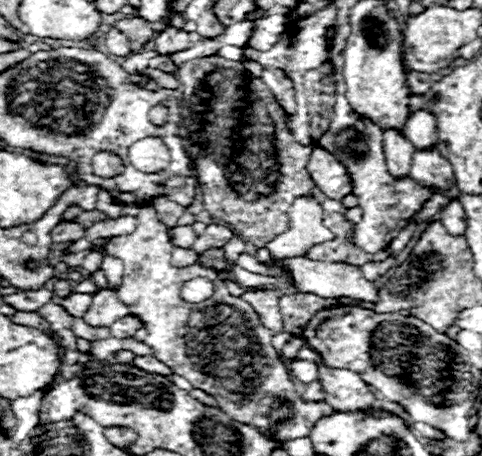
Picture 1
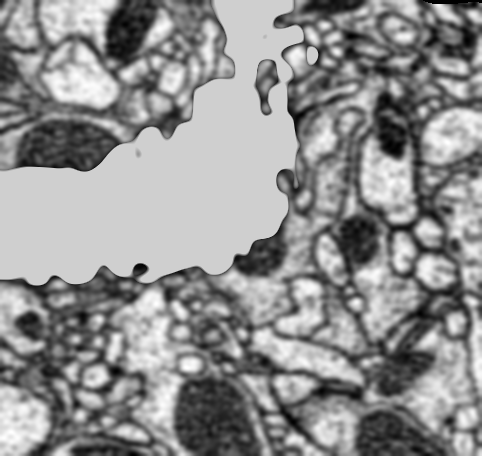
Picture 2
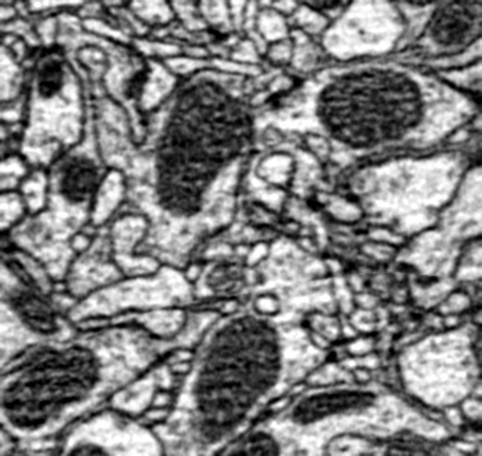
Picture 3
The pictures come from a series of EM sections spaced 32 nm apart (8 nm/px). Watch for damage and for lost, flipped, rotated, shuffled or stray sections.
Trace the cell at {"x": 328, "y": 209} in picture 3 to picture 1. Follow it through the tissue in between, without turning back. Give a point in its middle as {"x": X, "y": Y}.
{"x": 20, "y": 255}

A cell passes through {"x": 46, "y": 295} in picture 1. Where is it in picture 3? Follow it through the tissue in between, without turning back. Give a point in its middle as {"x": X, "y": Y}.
{"x": 458, "y": 302}

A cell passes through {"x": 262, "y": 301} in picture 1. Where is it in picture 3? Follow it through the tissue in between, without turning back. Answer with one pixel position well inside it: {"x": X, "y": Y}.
{"x": 72, "y": 377}

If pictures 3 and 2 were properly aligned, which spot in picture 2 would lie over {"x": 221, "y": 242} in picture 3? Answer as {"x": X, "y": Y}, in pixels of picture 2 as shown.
{"x": 214, "y": 299}

